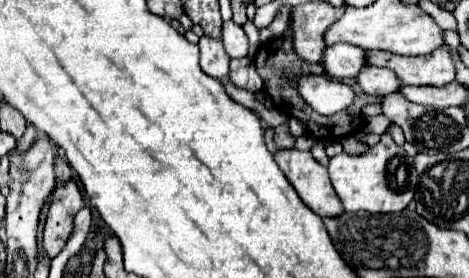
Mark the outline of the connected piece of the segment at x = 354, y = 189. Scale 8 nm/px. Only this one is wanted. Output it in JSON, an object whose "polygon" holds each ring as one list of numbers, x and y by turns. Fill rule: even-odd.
{"polygon":[[388,133,382,135,380,143,370,147,362,155,340,153,330,159,328,165,330,181,346,211,368,211,368,213,398,213,408,207,416,191,414,159,398,147]]}

